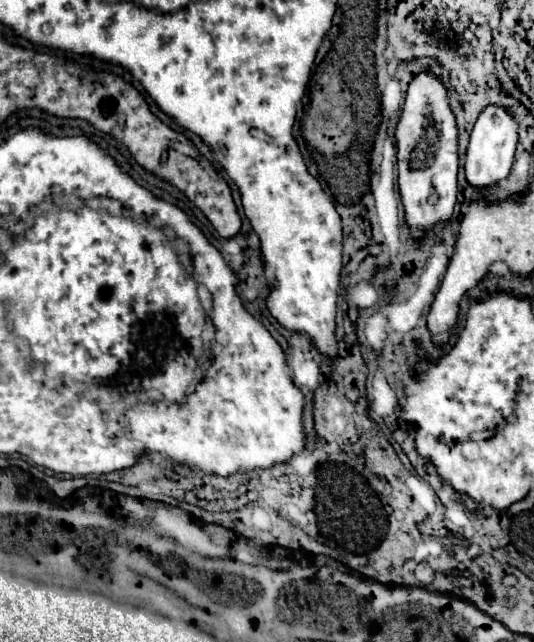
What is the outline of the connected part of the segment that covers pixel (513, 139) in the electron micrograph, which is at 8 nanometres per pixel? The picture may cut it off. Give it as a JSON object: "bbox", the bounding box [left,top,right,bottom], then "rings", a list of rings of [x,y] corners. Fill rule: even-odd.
{"bbox":[466,105,518,187],"rings":[[[486,105],[472,129],[470,145],[466,151],[466,179],[474,187],[490,187],[508,177],[508,171],[514,161],[514,151],[518,143],[518,123],[516,119],[500,105]]]}

